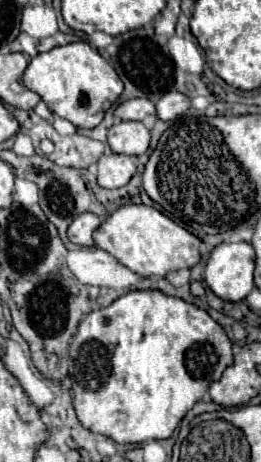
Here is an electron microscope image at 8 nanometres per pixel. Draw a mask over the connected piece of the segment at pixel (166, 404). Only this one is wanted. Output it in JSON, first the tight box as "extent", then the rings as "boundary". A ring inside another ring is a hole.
{"extent":[68,290,232,444],"boundary":[[[158,290],[128,292],[110,306],[90,312],[78,326],[68,358],[74,410],[84,428],[108,436],[118,444],[140,444],[154,438],[164,440],[172,436],[184,414],[202,400],[210,382],[216,382],[230,364],[232,344],[222,326],[206,310]]]}

